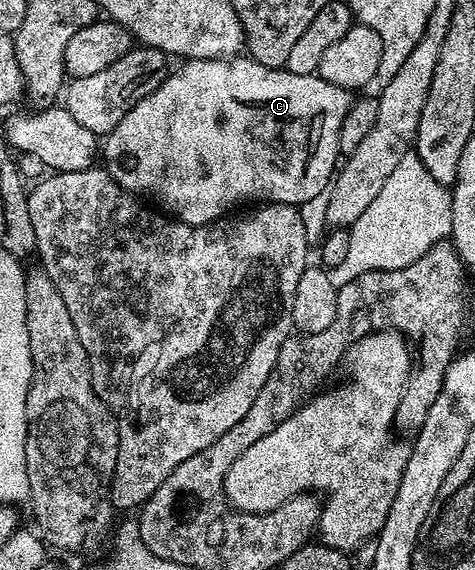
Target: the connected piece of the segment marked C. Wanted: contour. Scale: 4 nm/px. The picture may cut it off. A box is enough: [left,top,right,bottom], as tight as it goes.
[102,55,354,225]

